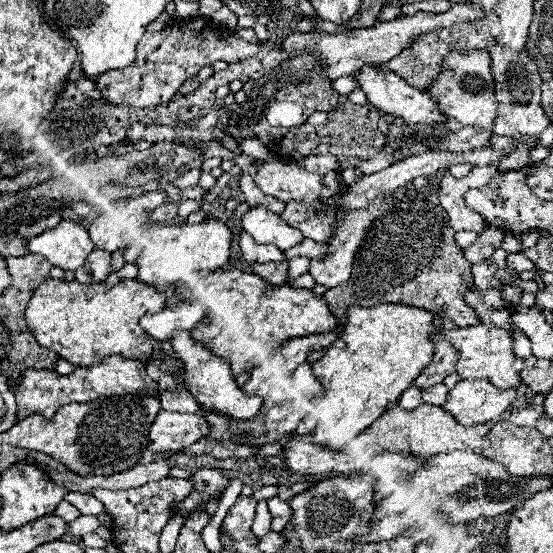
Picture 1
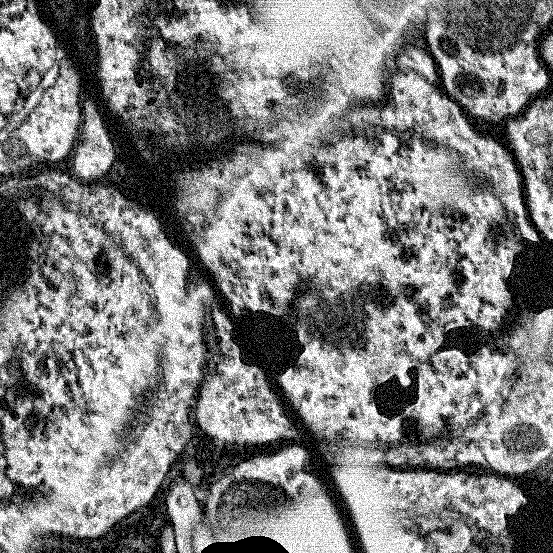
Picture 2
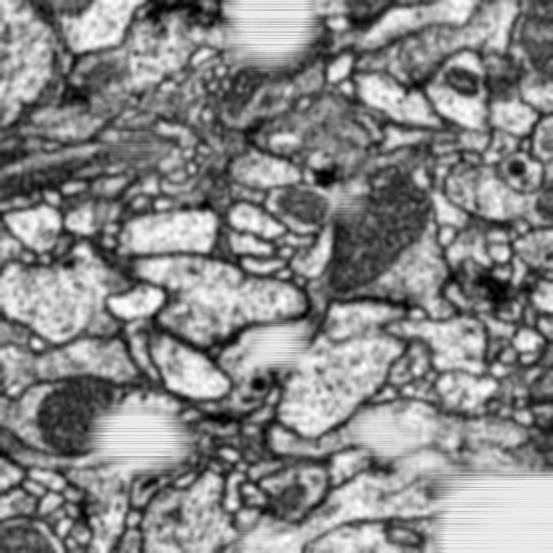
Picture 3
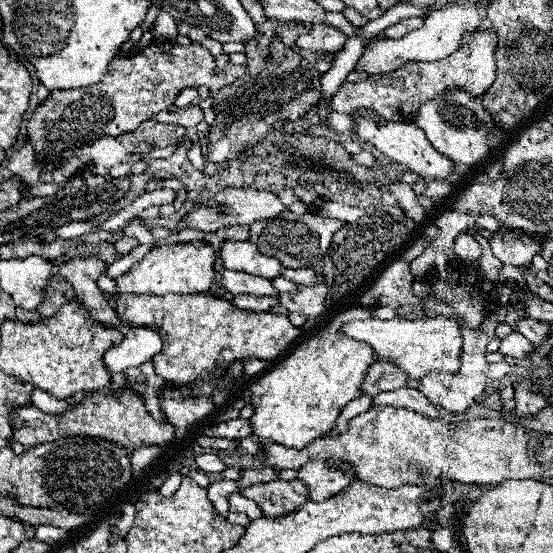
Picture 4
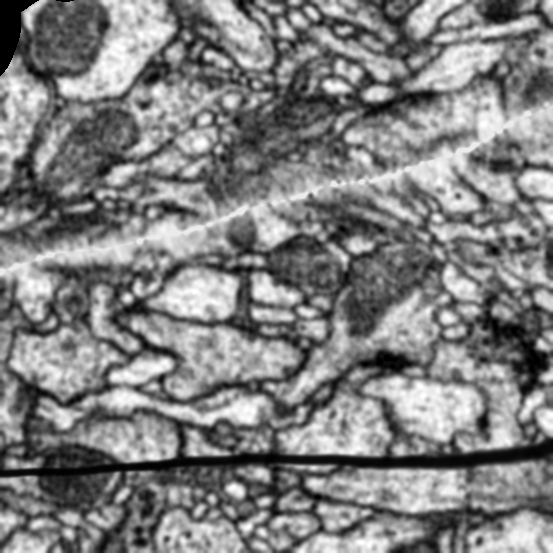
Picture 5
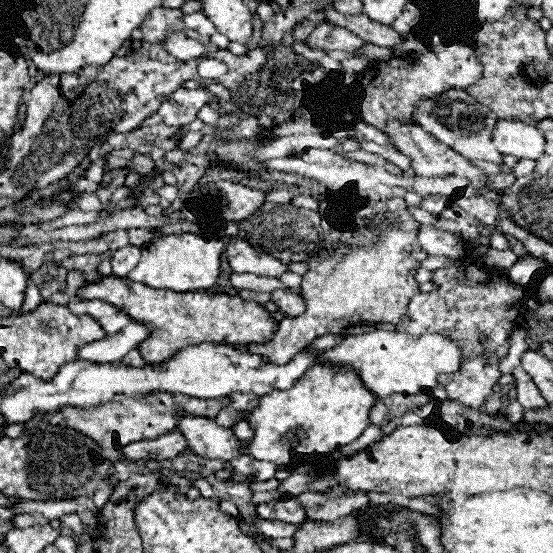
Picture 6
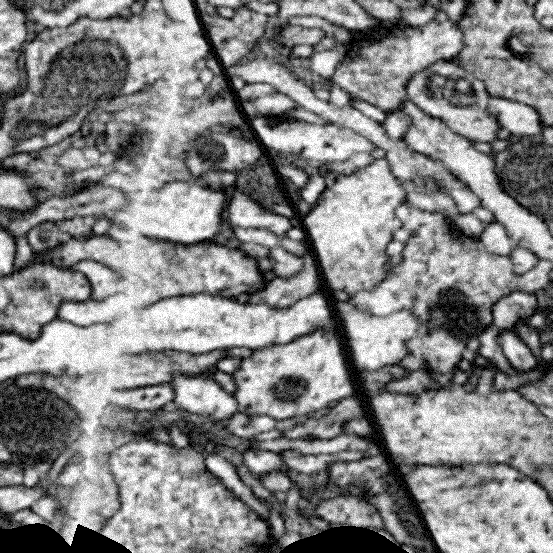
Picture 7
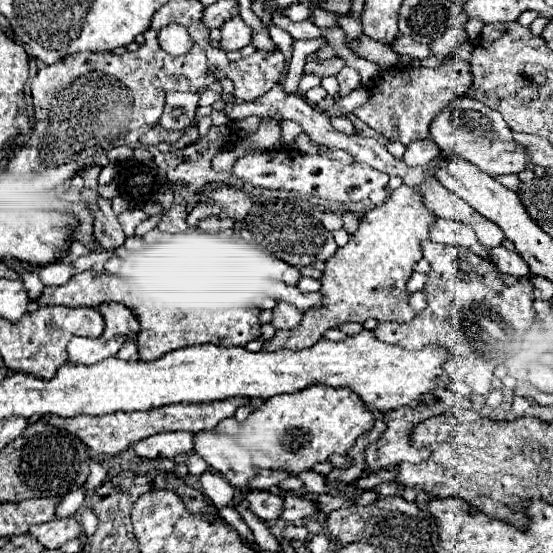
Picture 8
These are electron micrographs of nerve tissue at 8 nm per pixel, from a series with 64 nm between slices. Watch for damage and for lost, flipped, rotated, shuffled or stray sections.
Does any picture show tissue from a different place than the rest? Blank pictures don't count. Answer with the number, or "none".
2

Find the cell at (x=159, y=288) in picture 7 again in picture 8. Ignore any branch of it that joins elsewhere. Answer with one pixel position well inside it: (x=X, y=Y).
(x=169, y=321)

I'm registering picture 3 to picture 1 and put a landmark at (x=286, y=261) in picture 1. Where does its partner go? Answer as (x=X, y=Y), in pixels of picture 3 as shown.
(x=268, y=251)

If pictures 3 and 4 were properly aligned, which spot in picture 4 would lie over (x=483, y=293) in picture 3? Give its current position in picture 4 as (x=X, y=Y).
(x=457, y=292)

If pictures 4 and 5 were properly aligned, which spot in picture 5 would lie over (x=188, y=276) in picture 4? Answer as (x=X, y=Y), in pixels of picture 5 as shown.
(x=207, y=302)

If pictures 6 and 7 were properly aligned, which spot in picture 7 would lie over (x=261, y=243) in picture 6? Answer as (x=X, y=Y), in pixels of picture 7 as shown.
(x=259, y=195)

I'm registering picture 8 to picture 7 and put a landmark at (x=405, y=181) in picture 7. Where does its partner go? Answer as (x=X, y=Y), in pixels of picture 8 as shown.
(x=425, y=213)

